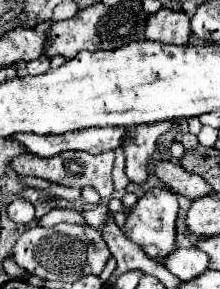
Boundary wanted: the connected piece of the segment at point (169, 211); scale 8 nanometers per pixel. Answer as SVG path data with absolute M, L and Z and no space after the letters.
M150 188L144 192L144 196L136 202L132 212L128 214L122 232L130 242L138 244L148 258L152 258L158 264L164 264L166 258L176 250L176 218L178 218L176 196L166 188Z

